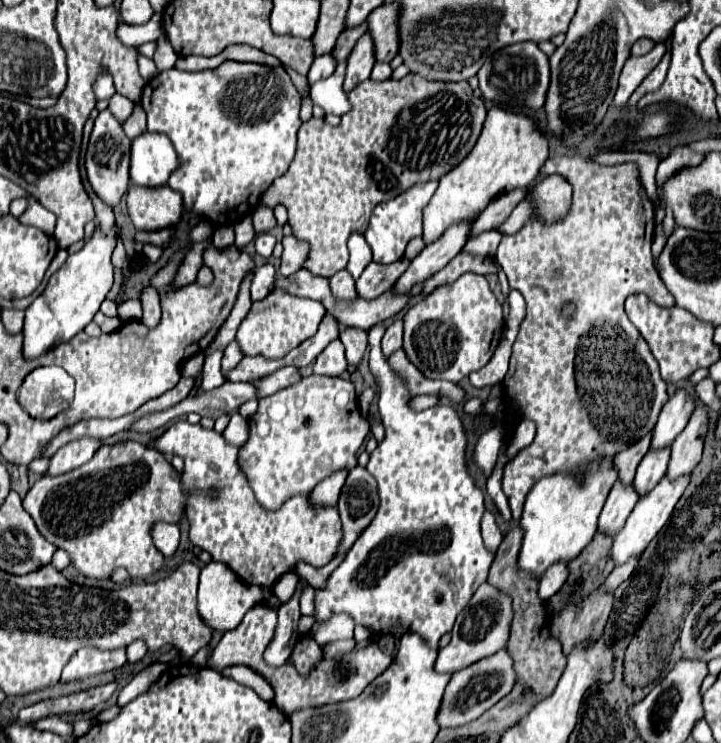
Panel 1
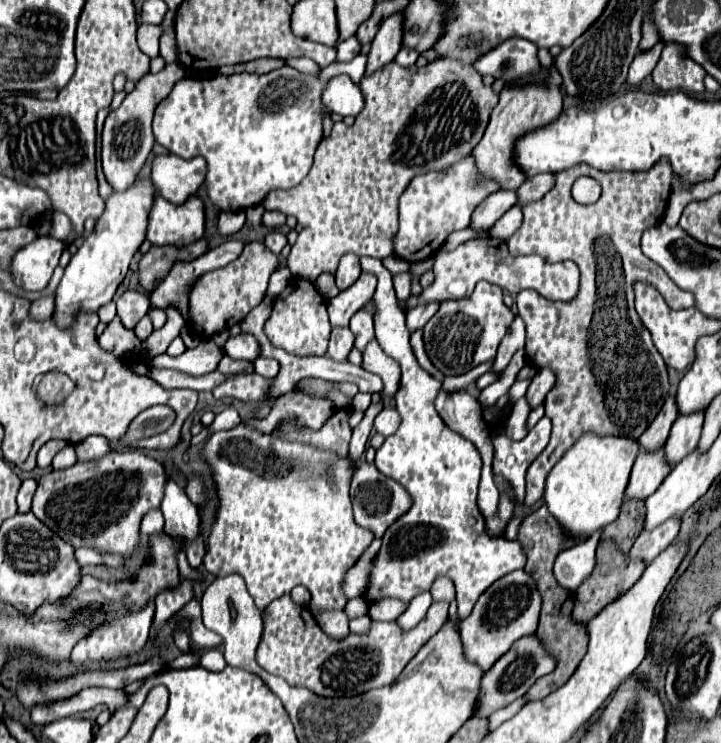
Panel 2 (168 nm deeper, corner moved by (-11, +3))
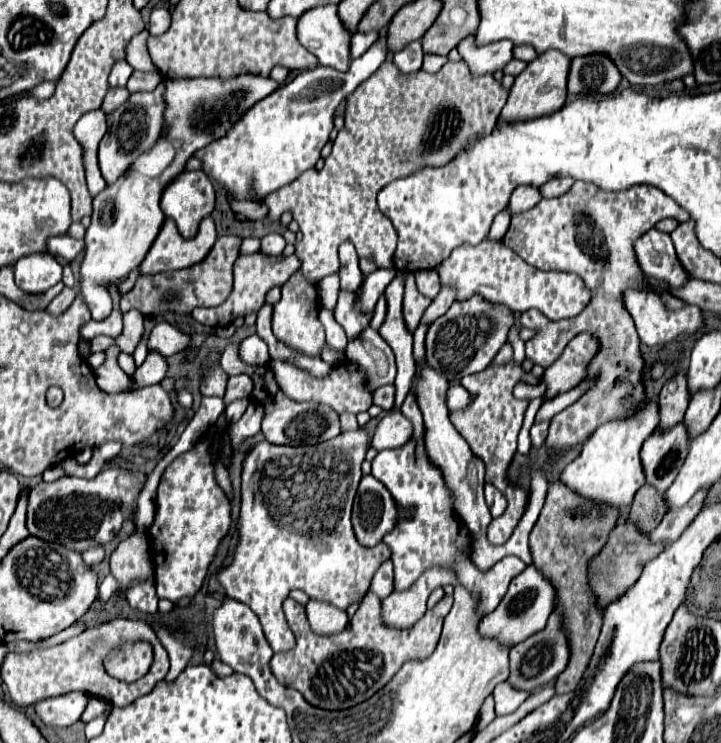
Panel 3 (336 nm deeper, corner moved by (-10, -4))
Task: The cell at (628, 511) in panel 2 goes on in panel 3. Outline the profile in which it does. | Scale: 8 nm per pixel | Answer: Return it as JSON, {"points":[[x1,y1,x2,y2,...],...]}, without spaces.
{"points":[[645,484,637,490,637,494,633,498,627,522,635,524,639,532,649,534,651,530,655,530,655,526,659,526,665,512,667,512,667,508,663,504,663,494,659,494,655,488]]}

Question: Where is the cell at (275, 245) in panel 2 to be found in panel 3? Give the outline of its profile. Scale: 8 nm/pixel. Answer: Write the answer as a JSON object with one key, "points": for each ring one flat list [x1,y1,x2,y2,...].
{"points":[[267,234,265,238,261,238,261,252,263,252,263,254,279,256,285,246,286,241,281,234]]}

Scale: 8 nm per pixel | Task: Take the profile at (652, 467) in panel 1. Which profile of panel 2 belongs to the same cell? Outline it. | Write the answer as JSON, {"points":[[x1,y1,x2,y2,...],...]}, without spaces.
{"points":[[696,411,692,415,678,415,676,423,672,425,670,437,664,445,670,465,678,465,682,455,688,455,690,451,696,449,702,425,704,425,704,411]]}

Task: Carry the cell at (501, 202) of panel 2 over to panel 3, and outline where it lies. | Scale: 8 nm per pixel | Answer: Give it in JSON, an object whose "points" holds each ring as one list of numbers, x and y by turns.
{"points":[[519,186,519,188,513,190,507,208,509,208,511,214,519,214,519,212,525,212,525,210,533,208,539,200,541,200,541,194,539,194,537,188,533,188,533,186]]}

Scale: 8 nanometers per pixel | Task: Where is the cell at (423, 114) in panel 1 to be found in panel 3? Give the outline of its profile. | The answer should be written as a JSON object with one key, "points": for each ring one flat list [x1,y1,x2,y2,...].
{"points":[[387,60,379,70,361,82,361,86,347,98,345,127,340,130,333,142,333,150,325,160,321,170,307,170,295,182,265,196,269,208,267,218,279,220,283,212,291,210,293,220,297,220,303,238,295,246,295,254,301,260,301,274,317,284,321,278,335,274,339,270,337,248,343,242,353,242,359,258,373,260,379,268,393,268,393,254,397,246,397,234,391,220,383,216,377,206,377,192,397,178,405,178,427,166,445,166,463,148,475,144,485,132,491,132,497,124,497,116,507,102,507,90,493,76,473,76,469,66,461,62,447,62,439,72,429,74,417,70,413,74,403,74,397,66]]}

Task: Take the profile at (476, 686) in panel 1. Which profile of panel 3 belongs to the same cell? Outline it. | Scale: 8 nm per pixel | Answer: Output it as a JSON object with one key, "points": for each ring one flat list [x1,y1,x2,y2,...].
{"points":[[555,610,549,620,547,620,547,626,529,636,527,640,515,644,509,652,509,678,507,682,511,686,515,686,517,690,527,690,527,692,533,692,533,690,539,690,541,686,553,682,561,672,563,668,567,666,569,662,569,646,567,646,567,640,561,632,561,616,559,612]]}

